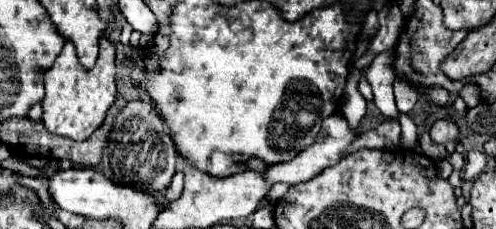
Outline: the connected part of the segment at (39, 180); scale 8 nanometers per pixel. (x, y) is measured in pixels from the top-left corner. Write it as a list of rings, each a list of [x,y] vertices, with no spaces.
[[[23,176],[19,179],[19,183],[23,186],[26,186],[36,192],[41,202],[48,206],[47,210],[49,212],[52,211],[53,201],[50,197],[50,194],[47,192],[47,183],[46,180],[43,177],[28,177]]]

